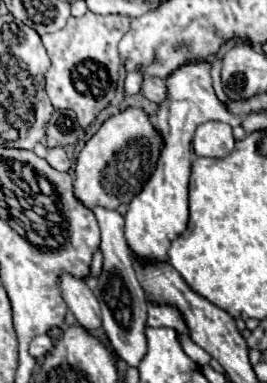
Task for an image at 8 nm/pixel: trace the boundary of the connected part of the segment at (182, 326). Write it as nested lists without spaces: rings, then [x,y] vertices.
[[[148,302],[146,326],[168,326],[168,328],[178,330],[180,334],[188,334],[186,320],[182,318],[180,310],[172,304],[150,304]]]

